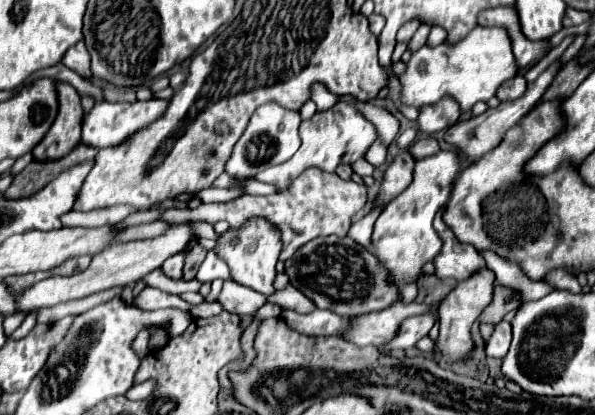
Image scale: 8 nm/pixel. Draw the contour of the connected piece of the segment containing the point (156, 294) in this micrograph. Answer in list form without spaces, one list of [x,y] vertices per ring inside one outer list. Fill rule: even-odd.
[[[145,287],[135,299],[135,305],[145,311],[175,308],[190,313],[192,305],[179,296],[171,295],[152,287]]]

